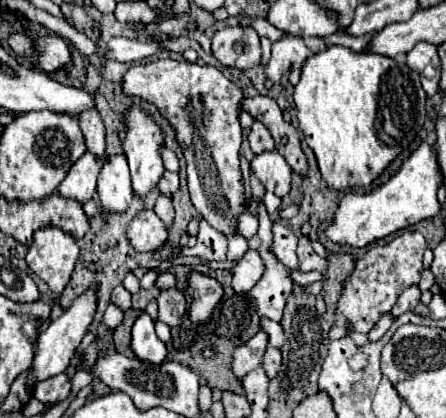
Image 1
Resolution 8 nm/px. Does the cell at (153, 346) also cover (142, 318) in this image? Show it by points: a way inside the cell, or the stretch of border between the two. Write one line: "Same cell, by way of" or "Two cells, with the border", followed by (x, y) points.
Same cell, by way of (142, 346)

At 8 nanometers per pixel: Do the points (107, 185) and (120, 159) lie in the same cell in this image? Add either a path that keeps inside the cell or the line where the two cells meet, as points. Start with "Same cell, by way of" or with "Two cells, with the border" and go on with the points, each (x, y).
Same cell, by way of (110, 178)

